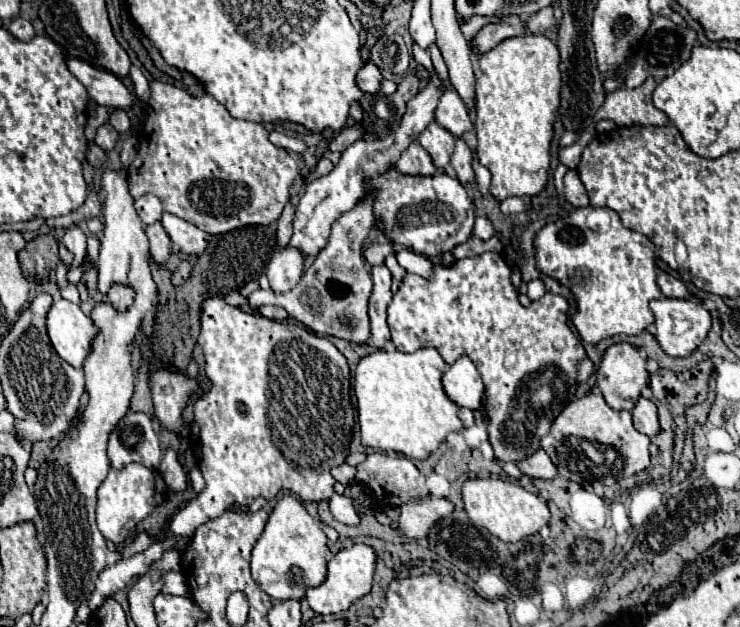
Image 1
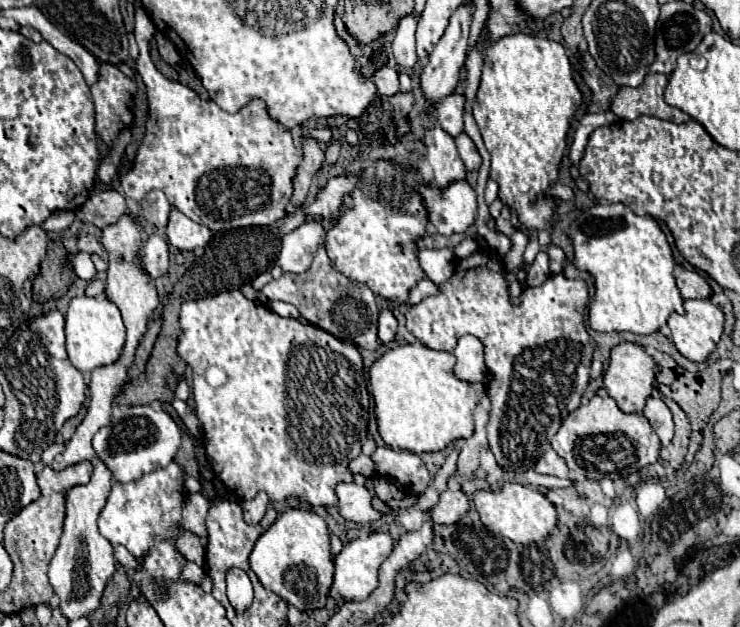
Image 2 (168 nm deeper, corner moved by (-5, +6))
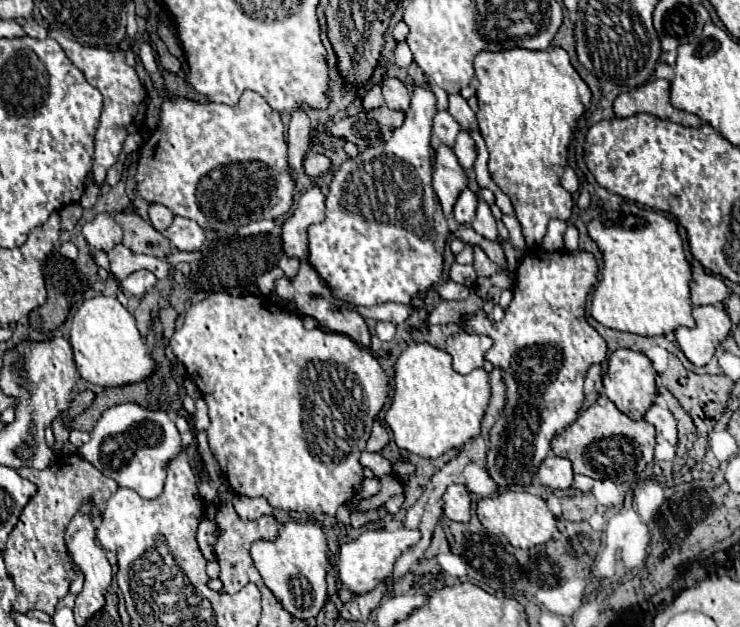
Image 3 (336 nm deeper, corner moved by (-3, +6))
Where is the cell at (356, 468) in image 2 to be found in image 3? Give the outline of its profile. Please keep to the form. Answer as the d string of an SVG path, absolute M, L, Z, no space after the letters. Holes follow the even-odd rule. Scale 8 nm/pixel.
M363 451L361 455L361 465L363 467L369 467L375 477L383 477L383 475L389 475L393 473L393 463L389 459L385 459L381 453L369 453L369 451Z

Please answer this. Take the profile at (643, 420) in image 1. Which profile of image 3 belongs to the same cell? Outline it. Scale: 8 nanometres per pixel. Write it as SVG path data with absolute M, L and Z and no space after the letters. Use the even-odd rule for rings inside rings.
M651 405L645 415L645 421L649 421L655 427L657 444L677 445L677 421L669 409L659 407L659 405Z

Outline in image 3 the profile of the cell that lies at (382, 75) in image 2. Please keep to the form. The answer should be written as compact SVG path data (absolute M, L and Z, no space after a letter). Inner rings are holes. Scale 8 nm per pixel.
M387 77L383 81L383 95L385 95L385 103L389 109L407 111L411 107L411 93L399 79Z

